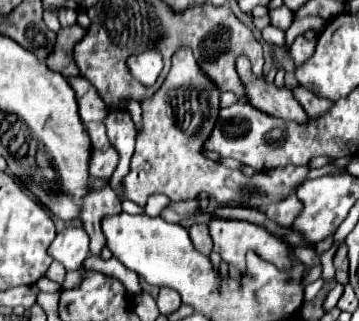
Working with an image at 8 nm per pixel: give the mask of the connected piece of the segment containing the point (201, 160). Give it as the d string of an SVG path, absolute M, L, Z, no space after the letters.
M181 46L173 54L171 70L157 94L141 102L143 124L137 129L130 171L116 191L120 200L131 200L143 208L147 198L155 192L169 196L171 202L195 200L201 192L207 192L215 202L237 200L261 208L265 202L275 202L295 192L297 184L305 180L309 168L273 168L247 178L239 170L229 170L203 154L205 142L219 116L219 96L219 88L201 70L193 52L187 46Z

